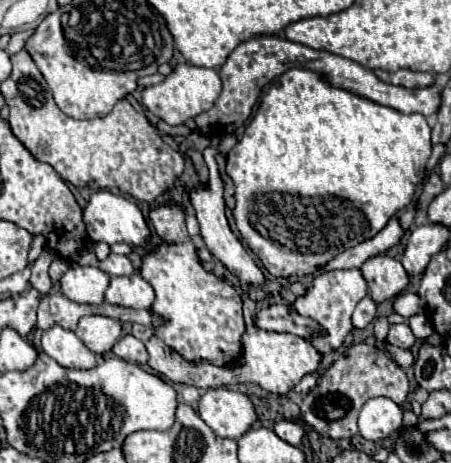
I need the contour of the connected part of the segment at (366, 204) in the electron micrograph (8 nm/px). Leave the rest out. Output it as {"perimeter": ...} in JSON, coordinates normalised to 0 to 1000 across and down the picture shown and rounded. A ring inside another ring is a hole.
{"perimeter":[[[643,149],[603,175],[603,184],[581,205],[568,253],[545,274],[537,300],[506,326],[501,374],[514,382],[514,391],[523,400],[523,447],[519,447],[523,490],[532,499],[537,516],[572,551],[572,559],[581,564],[581,572],[594,581],[594,590],[603,598],[692,594],[705,581],[705,572],[718,572],[723,564],[741,559],[749,546],[829,512],[860,482],[860,473],[874,469],[878,456],[896,451],[914,434],[922,404],[931,400],[931,391],[940,382],[940,361],[945,361],[953,330],[958,330],[953,270],[945,266],[940,248],[931,248],[931,244],[896,248],[869,231],[829,222],[812,210],[798,210],[798,205],[776,201],[767,192],[754,192],[754,188],[741,188],[732,175],[718,171],[714,158],[701,158],[687,149]]]}

